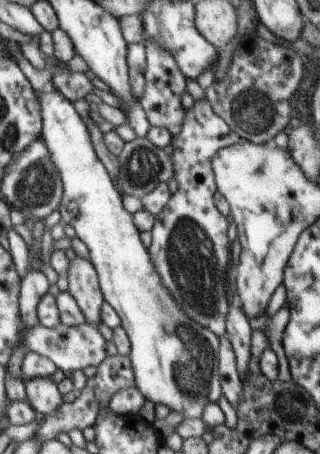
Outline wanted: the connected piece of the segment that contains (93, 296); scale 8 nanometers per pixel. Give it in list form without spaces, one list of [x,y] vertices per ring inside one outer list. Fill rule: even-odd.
[[[77,257],[70,261],[69,293],[81,308],[84,318],[95,326],[102,323],[101,308],[105,302],[95,266],[88,260]]]

